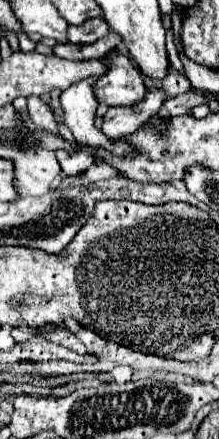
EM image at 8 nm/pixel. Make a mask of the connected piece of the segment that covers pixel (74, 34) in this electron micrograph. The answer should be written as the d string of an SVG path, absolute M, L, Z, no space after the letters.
M94 17L84 21L82 25L70 25L68 27L68 41L76 45L92 45L108 35L108 25L102 17Z

